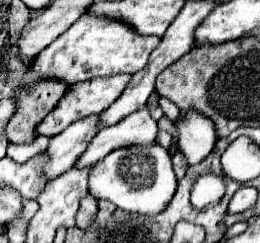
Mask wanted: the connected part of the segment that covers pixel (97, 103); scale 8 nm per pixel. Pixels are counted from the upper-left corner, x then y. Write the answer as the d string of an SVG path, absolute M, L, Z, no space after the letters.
M112 75L112 77L96 77L90 81L76 83L68 89L68 93L60 99L56 109L48 113L48 117L38 125L38 135L56 135L64 131L70 123L88 117L92 113L102 113L122 95L132 75Z

